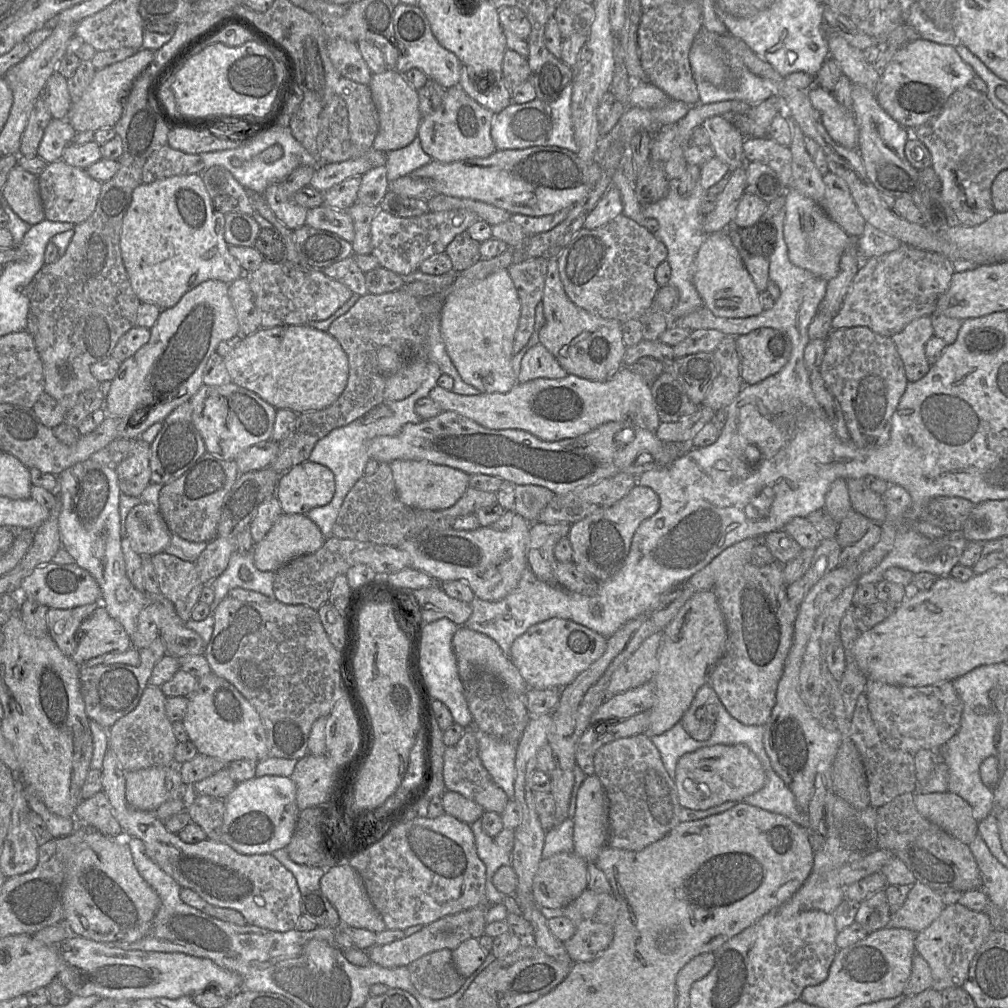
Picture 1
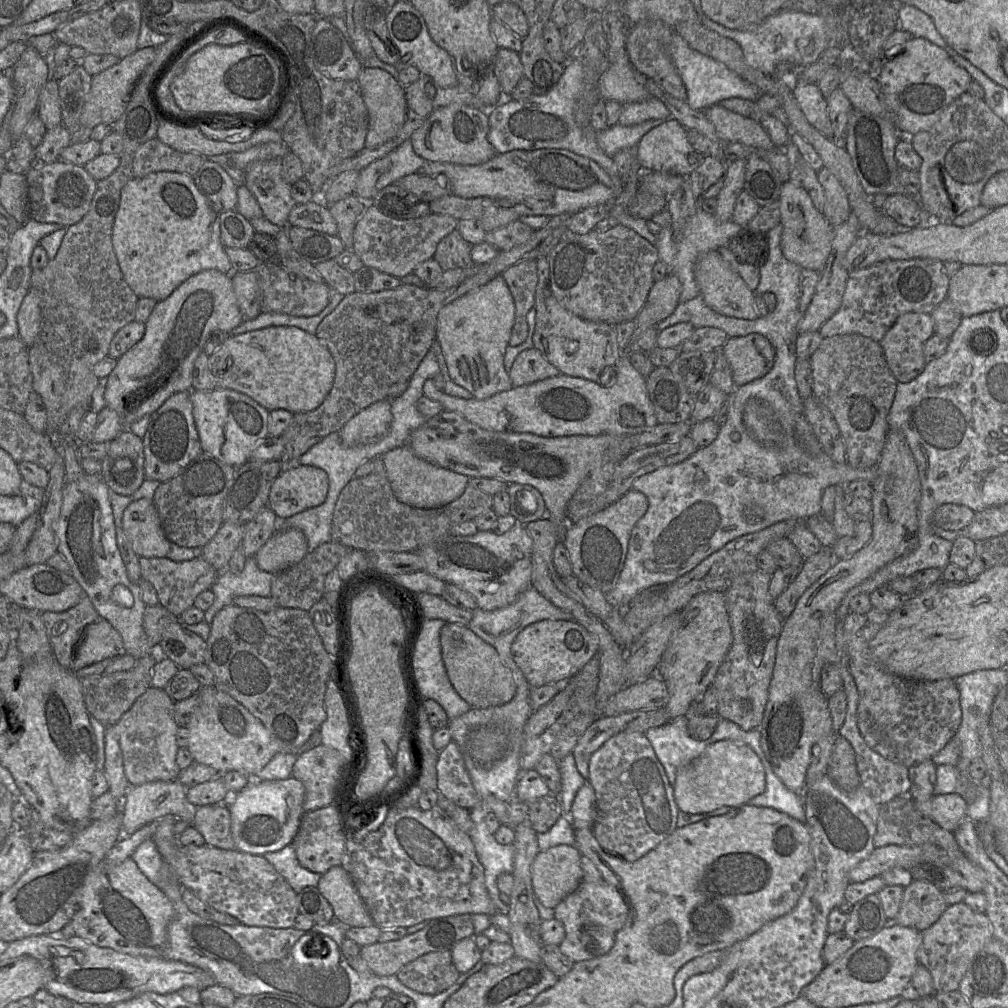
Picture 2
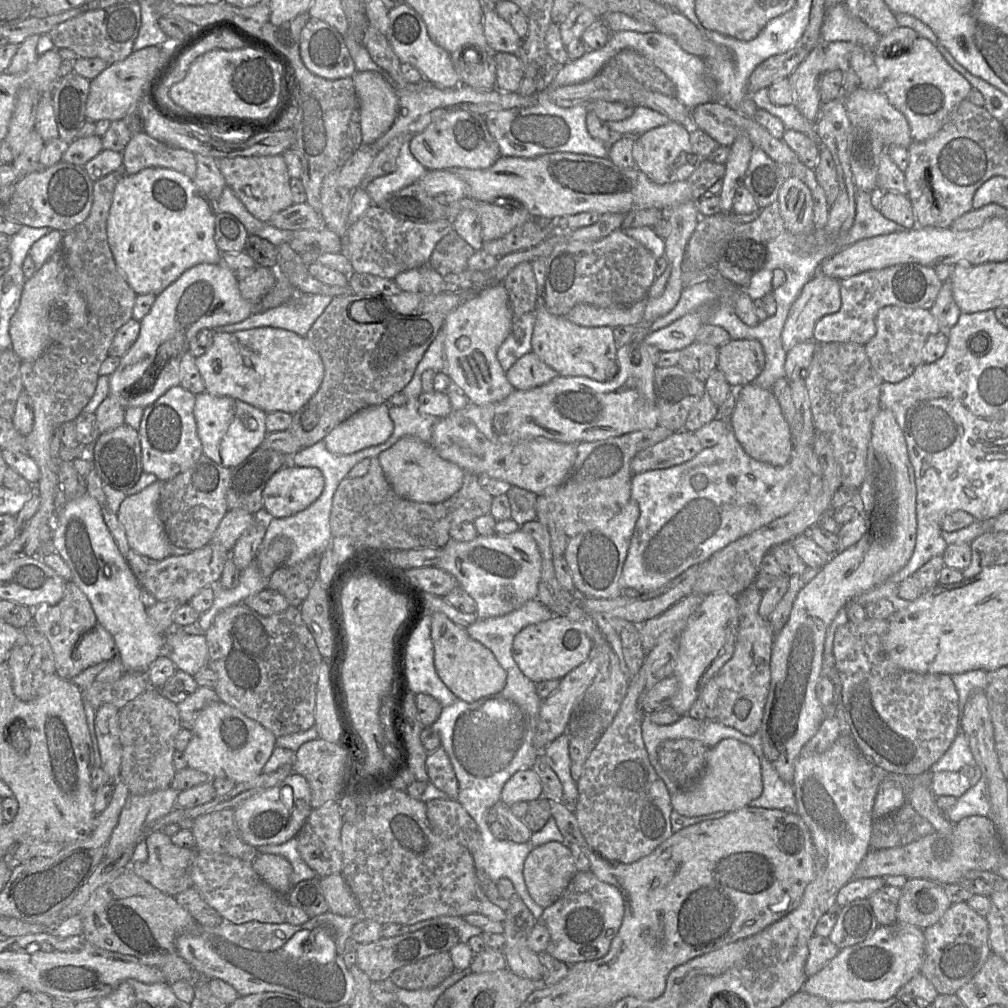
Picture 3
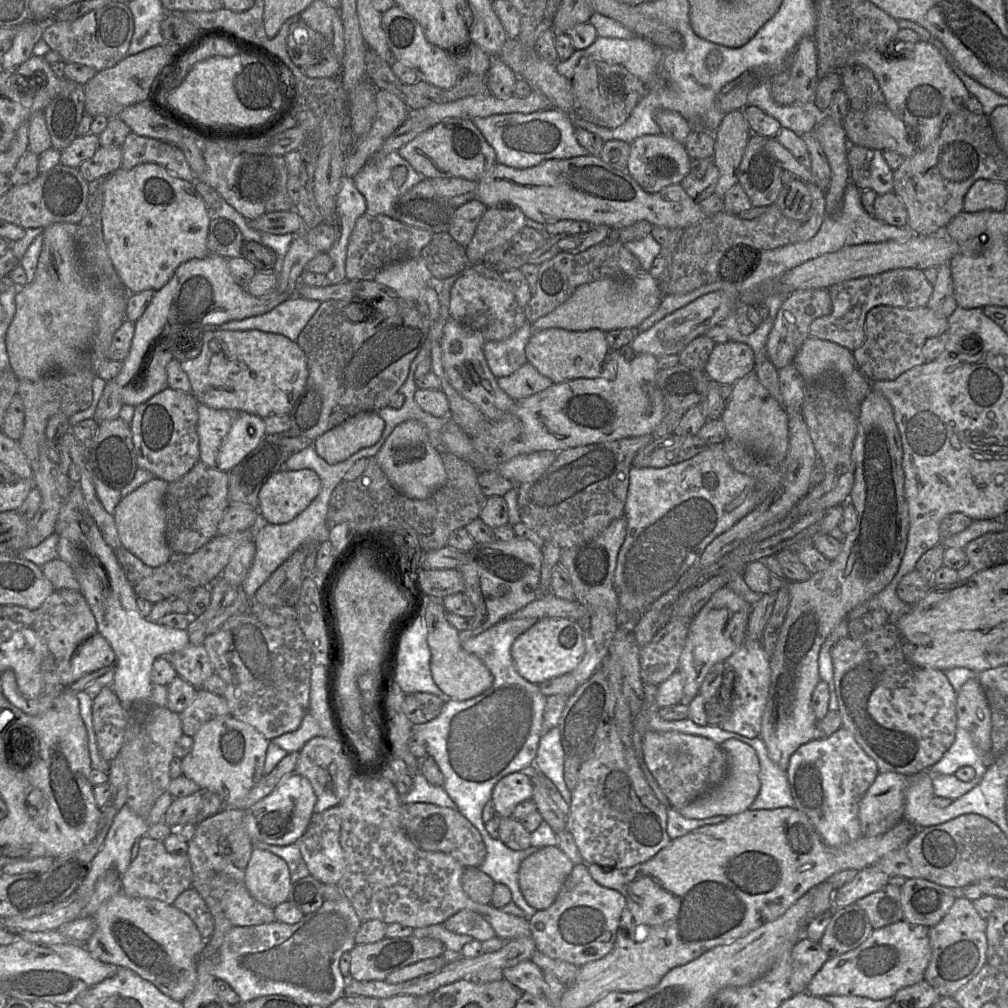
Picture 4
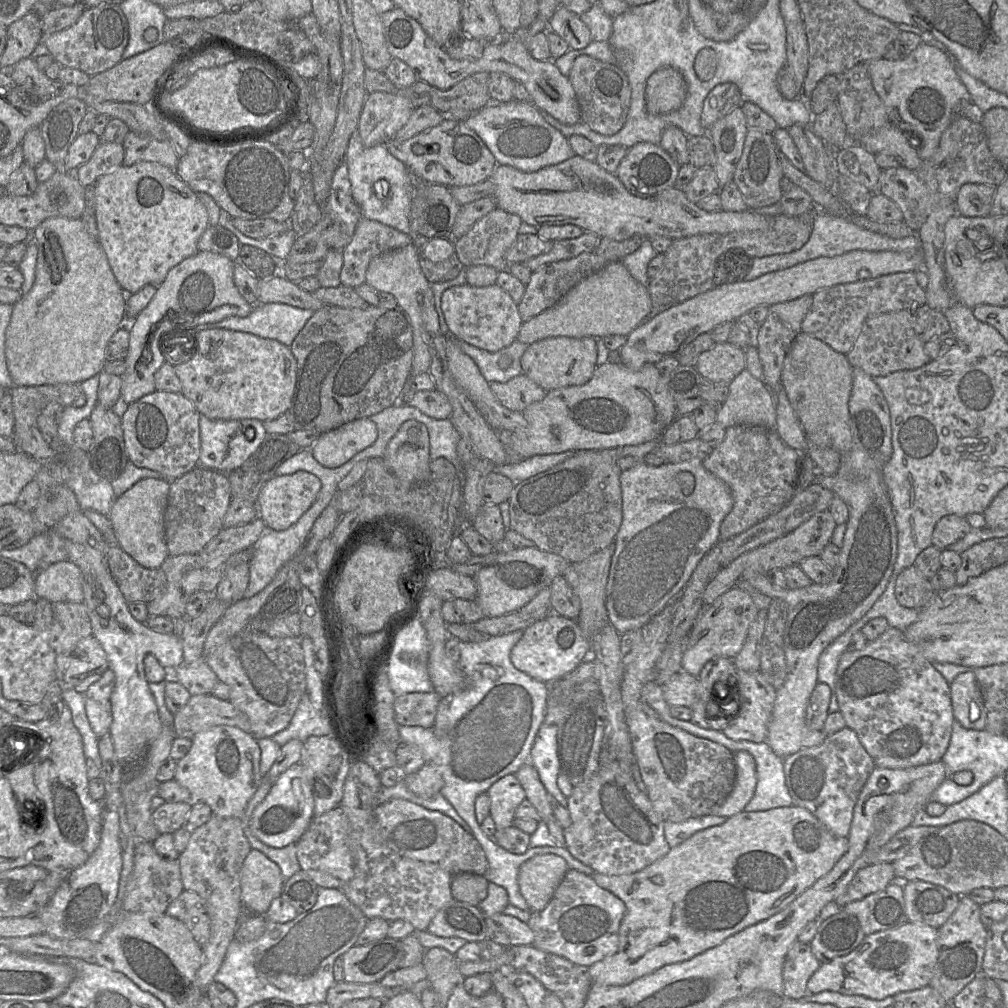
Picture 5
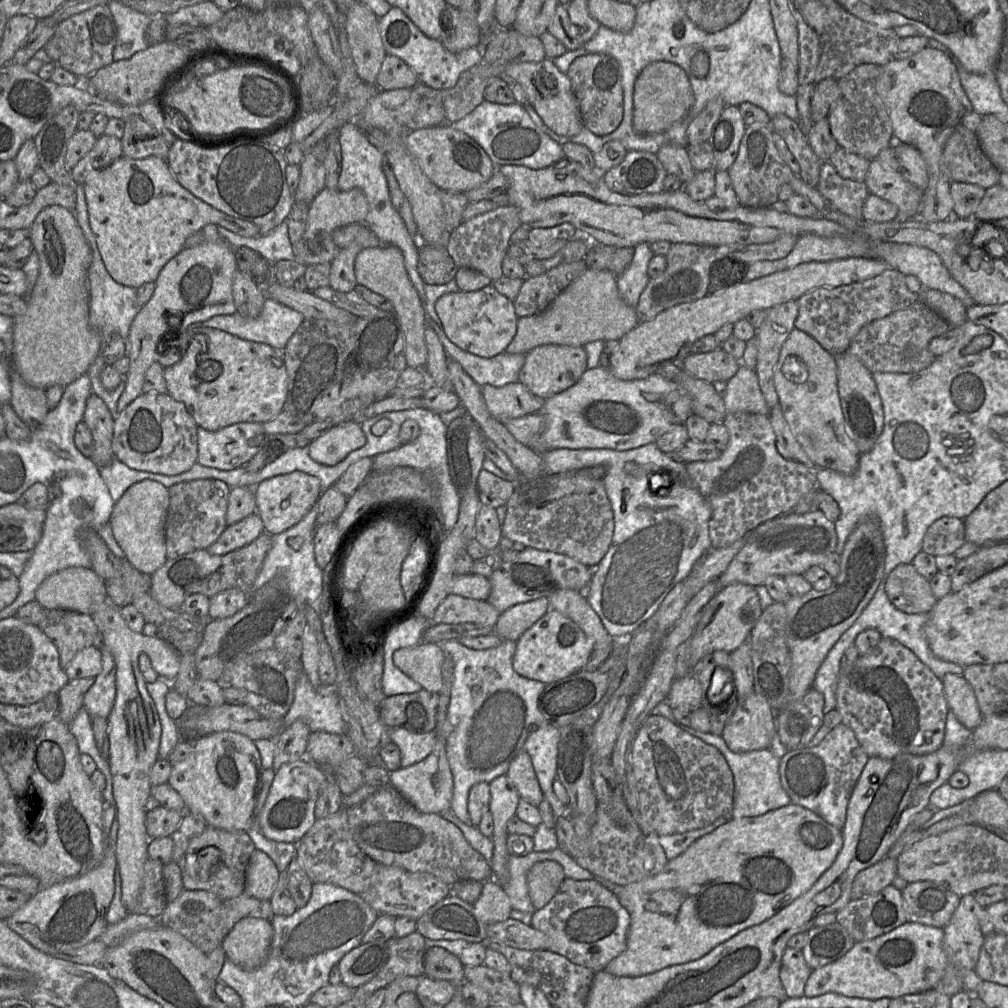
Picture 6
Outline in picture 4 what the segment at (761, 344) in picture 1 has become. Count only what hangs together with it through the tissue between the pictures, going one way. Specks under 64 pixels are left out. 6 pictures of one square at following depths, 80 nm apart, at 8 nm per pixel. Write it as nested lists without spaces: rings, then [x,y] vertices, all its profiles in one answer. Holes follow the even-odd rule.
[[[728,340],[715,344],[704,372],[710,380],[720,385],[733,386],[737,380],[753,372],[754,367],[752,348],[743,342]]]

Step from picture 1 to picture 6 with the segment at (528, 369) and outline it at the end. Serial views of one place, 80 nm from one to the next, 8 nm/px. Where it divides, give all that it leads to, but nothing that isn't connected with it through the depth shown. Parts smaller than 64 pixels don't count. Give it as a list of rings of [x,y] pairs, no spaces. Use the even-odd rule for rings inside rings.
[[[521,382],[494,387],[481,386],[481,393],[489,413],[500,422],[539,413],[545,399],[534,395]]]

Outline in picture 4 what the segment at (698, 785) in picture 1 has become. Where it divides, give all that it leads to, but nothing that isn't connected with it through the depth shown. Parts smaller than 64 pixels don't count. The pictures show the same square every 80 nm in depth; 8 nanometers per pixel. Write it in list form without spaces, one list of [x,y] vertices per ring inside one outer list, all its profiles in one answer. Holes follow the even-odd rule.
[[[728,739],[721,744],[729,759],[729,771],[724,781],[704,795],[698,797],[679,810],[679,813],[691,819],[705,819],[713,816],[729,816],[744,812],[759,794],[760,763],[756,751],[748,744],[736,739]]]

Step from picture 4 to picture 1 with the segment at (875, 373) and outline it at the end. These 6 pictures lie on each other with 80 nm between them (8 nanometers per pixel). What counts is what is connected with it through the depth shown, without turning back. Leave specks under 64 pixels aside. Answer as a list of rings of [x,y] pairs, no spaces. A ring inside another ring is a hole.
[[[925,316],[913,320],[891,337],[903,362],[908,382],[916,382],[928,373],[930,365],[925,356],[925,345],[932,336],[932,319]]]

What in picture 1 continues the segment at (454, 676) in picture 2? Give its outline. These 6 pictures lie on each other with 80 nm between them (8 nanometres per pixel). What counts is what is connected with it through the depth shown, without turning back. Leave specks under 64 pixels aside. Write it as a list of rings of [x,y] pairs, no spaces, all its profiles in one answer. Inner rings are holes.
[[[459,626],[452,638],[452,647],[457,661],[458,673],[463,683],[468,682],[480,671],[486,671],[499,678],[516,694],[525,694],[528,686],[510,656],[487,635]]]

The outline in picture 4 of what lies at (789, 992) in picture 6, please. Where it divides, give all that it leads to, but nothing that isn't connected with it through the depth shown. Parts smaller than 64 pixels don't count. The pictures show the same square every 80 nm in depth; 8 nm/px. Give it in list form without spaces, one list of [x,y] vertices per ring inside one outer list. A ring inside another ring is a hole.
[[[802,937],[791,952],[789,987],[792,993],[807,992],[807,985],[828,959],[818,941]]]

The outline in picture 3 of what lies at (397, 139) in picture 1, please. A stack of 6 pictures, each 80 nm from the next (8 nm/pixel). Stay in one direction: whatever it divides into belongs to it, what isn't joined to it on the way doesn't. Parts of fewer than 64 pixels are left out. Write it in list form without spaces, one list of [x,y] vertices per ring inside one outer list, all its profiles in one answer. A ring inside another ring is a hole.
[[[356,72],[351,78],[360,105],[362,144],[370,145],[393,125],[399,113],[399,98],[379,72]]]

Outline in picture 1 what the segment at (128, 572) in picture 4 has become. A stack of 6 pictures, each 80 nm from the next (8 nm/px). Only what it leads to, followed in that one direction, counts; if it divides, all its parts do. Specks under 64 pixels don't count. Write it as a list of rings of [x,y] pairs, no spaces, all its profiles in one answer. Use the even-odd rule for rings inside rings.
[[[165,552],[152,555],[150,559],[158,577],[160,593],[173,603],[180,619],[188,622],[205,586],[195,563]]]

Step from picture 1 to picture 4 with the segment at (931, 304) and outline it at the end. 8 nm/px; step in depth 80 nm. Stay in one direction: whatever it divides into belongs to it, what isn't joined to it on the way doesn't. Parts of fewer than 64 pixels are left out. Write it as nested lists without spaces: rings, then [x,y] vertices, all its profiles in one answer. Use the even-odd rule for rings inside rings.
[[[898,268],[873,276],[844,281],[827,290],[832,302],[832,311],[829,315],[813,320],[809,327],[809,334],[854,351],[864,341],[866,316],[873,308],[878,306],[906,309],[927,307],[933,292],[933,284],[928,282],[923,270]]]

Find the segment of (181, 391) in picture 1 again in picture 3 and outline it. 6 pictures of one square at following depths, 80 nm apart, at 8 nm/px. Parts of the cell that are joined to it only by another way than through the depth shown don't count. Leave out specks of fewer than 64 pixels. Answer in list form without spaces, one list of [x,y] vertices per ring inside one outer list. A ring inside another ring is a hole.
[[[223,263],[198,264],[186,271],[156,296],[148,314],[140,322],[140,332],[130,350],[120,359],[116,371],[109,377],[109,395],[118,399],[120,405],[145,408],[153,404],[159,397],[174,386],[180,386],[179,366],[182,356],[188,351],[190,340],[202,329],[209,329],[244,321],[249,316],[276,308],[284,303],[292,302],[299,293],[284,273],[275,270],[275,285],[271,291],[257,303],[244,299],[239,290],[238,279]]]

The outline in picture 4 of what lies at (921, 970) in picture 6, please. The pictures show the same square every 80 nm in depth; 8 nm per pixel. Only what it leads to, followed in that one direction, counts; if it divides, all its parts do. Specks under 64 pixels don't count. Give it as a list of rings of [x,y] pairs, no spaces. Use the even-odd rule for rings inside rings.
[[[905,920],[874,929],[857,948],[829,958],[807,985],[807,992],[816,997],[846,995],[874,1000],[893,997],[901,988],[925,978],[931,958],[929,929]]]

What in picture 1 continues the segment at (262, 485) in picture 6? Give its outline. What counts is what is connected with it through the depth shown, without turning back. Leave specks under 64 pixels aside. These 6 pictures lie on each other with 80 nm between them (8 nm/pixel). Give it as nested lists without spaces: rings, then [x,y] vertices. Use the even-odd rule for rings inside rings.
[[[305,461],[282,473],[276,485],[275,495],[285,514],[307,514],[311,509],[328,504],[335,493],[333,472],[326,466]]]

